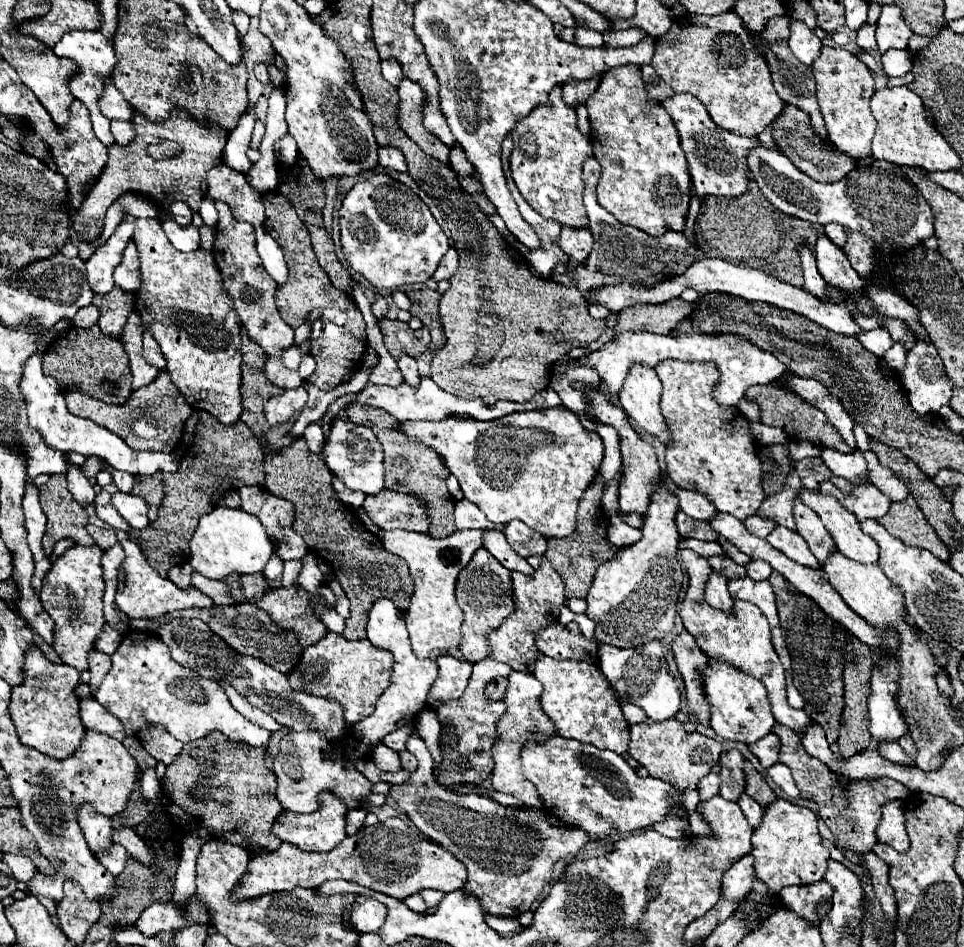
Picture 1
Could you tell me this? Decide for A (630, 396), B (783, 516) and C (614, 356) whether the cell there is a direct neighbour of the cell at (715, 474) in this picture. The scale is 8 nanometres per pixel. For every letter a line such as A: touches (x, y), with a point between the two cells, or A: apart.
A: touches (659, 406)
B: touches (761, 504)
C: touches (716, 383)

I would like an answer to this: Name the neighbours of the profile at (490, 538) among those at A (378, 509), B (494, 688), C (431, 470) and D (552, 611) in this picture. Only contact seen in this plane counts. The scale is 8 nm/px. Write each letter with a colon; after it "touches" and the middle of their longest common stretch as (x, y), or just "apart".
A: apart
B: apart
C: apart
D: touches (524, 573)

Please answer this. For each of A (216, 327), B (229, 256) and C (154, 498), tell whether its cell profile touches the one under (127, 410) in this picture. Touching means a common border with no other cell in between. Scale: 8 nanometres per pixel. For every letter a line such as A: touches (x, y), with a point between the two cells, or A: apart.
A: touches (179, 390)
B: apart
C: apart

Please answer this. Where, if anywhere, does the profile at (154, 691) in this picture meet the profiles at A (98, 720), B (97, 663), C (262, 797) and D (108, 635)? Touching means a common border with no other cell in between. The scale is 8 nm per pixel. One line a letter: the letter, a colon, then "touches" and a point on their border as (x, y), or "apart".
A: touches (112, 713)
B: touches (104, 675)
C: touches (227, 737)
D: touches (118, 645)

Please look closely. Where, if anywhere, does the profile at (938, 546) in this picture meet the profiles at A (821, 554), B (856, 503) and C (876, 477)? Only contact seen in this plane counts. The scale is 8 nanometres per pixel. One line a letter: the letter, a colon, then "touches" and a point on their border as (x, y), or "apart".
A: apart
B: touches (886, 513)
C: touches (901, 500)

